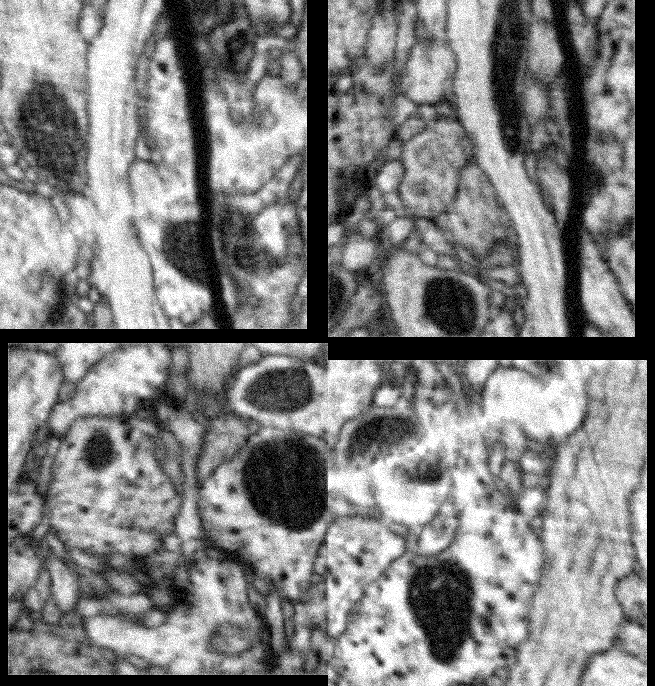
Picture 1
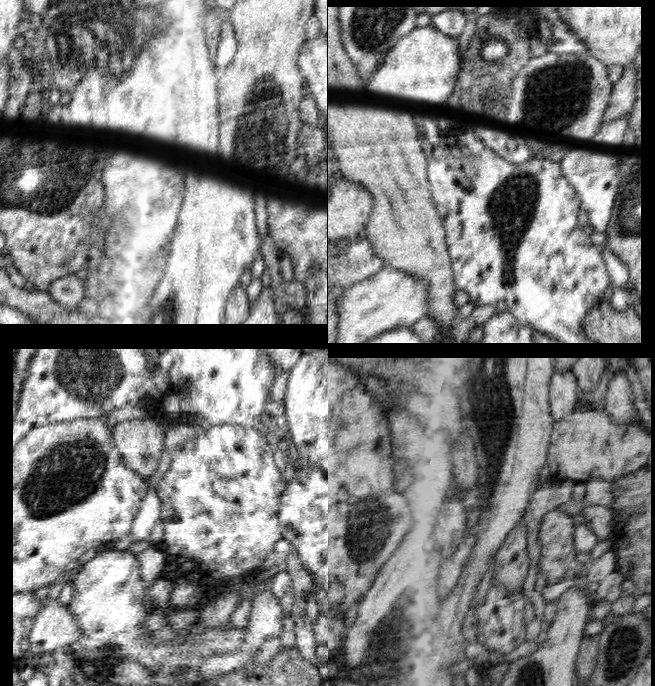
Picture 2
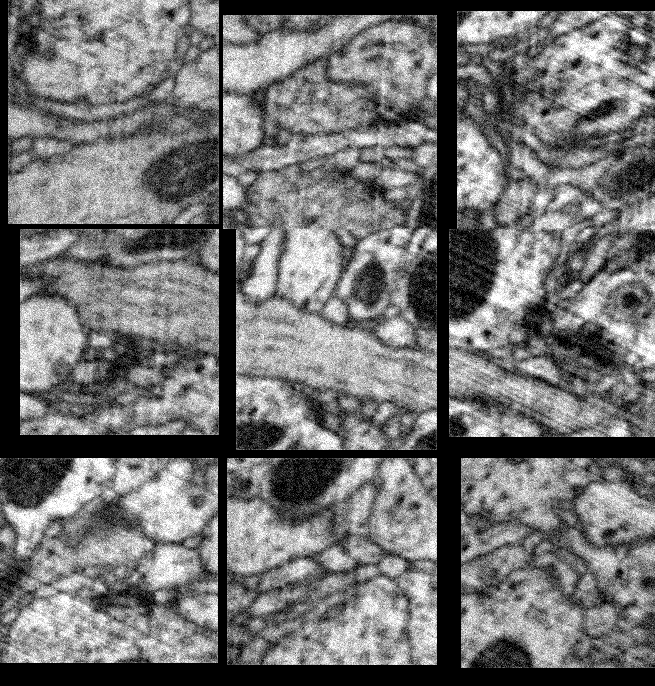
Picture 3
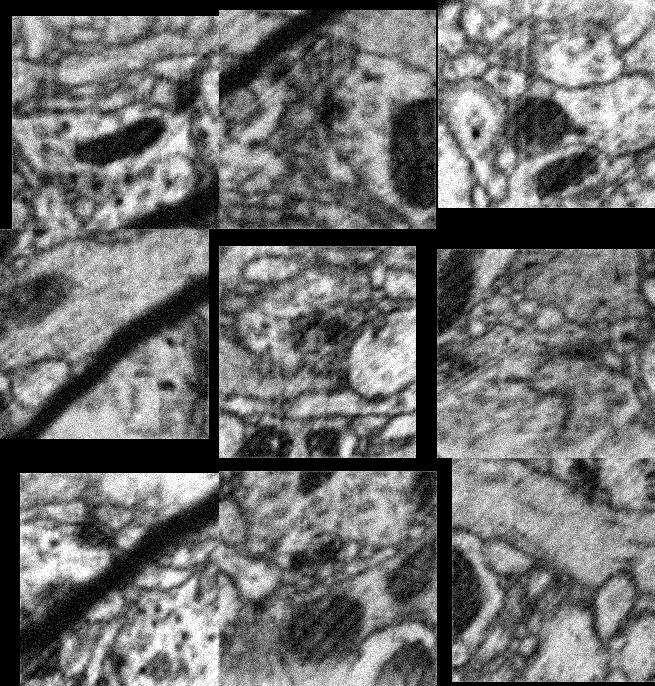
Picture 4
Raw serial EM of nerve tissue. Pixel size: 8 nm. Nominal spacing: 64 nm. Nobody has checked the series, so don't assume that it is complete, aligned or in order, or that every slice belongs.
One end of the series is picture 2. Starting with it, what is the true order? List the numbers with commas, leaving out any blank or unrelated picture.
2, 1, 3, 4

